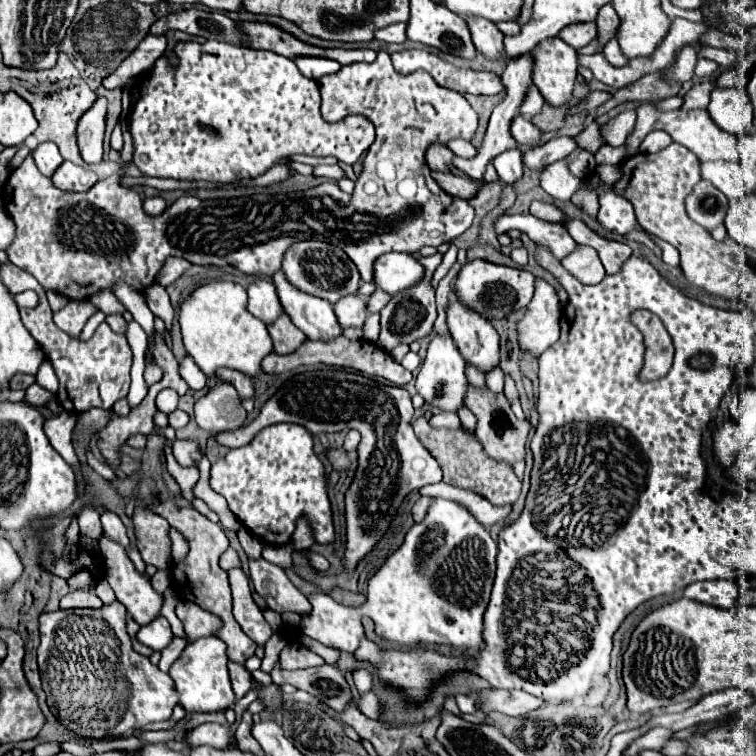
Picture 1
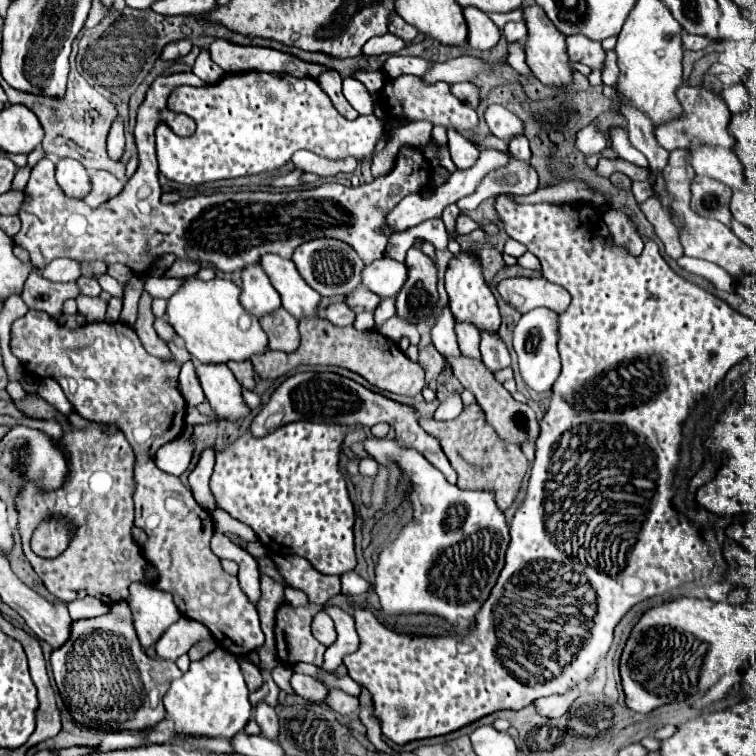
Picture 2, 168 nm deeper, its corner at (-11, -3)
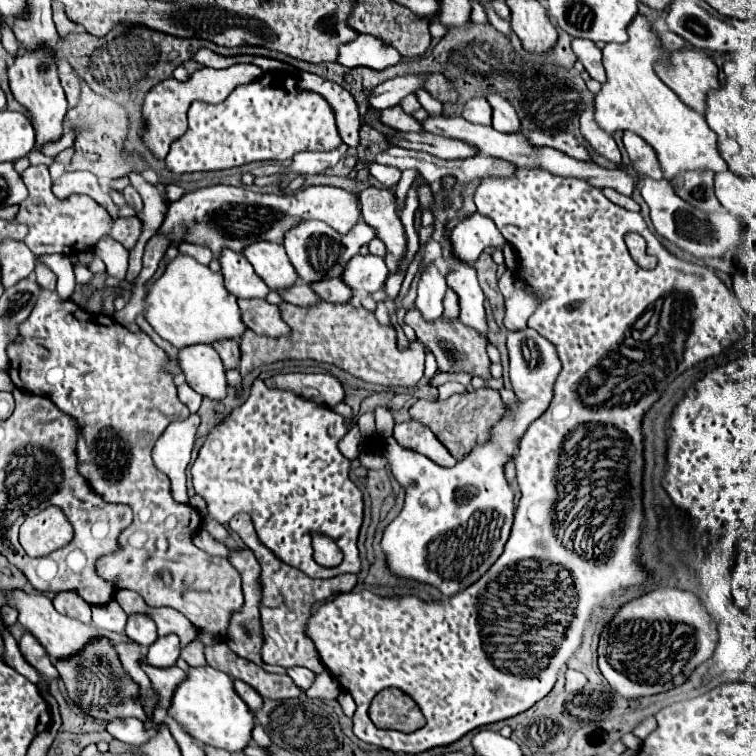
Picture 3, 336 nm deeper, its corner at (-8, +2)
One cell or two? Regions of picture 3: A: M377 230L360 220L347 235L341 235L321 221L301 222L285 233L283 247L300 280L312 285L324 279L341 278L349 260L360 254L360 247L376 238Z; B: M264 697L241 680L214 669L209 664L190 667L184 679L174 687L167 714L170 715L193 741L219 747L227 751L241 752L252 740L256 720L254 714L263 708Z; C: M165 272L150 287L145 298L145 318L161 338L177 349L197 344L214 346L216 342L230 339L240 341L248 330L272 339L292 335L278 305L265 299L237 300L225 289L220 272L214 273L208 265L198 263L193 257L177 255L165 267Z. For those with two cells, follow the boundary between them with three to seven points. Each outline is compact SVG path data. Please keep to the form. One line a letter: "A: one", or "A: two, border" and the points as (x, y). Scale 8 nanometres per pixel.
A: one
B: two, border (234, 680), (233, 685), (236, 693), (254, 713)
C: two, border (238, 300), (237, 303), (241, 317), (248, 329)

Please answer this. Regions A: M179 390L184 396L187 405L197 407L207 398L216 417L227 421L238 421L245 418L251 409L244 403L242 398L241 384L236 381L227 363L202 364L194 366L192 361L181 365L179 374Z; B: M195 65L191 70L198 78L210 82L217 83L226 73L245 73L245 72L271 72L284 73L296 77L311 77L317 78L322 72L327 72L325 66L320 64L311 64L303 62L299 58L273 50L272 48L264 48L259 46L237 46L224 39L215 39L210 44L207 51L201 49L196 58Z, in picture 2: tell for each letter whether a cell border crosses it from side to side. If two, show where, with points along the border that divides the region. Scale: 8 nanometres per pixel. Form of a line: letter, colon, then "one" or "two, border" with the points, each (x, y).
A: two, border (195, 366), (195, 375), (206, 397)
B: two, border (206, 51), (205, 53), (226, 72)

